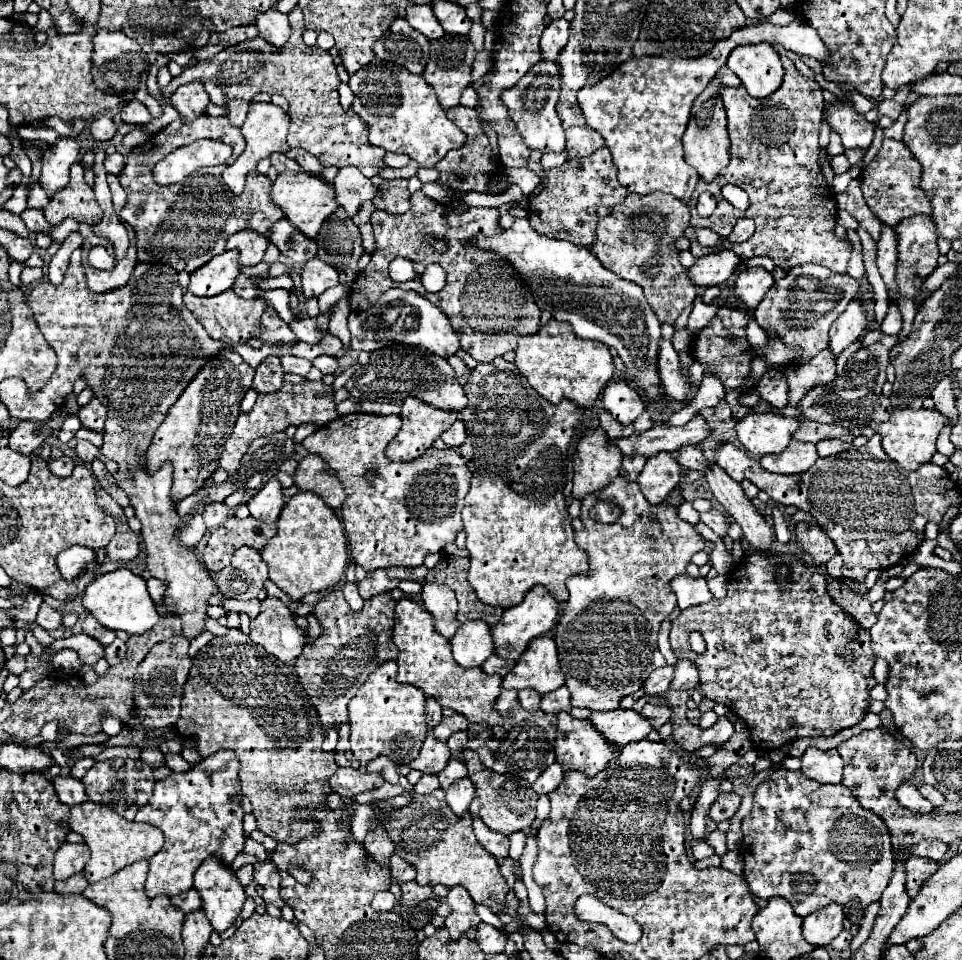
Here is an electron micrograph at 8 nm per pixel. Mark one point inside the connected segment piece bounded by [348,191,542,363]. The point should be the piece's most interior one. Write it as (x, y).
(488, 304)

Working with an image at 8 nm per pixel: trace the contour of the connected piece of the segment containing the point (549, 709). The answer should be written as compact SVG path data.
M560 687L552 693L546 693L542 695L542 703L540 703L540 709L544 713L560 713L560 711L570 711L572 709L572 703L570 703L570 691L568 687Z

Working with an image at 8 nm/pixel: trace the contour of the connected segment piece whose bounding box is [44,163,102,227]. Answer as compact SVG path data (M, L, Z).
M80 163L70 167L70 183L54 193L44 207L44 215L52 225L66 217L92 227L102 221L102 209L94 197L94 189L84 181L84 167Z

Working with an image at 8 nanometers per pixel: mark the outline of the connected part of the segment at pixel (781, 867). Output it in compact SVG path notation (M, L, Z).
M780 767L778 771L772 773L770 779L766 779L758 789L756 789L756 795L754 795L754 807L752 811L742 819L742 831L744 831L744 839L742 839L742 859L744 859L744 877L746 881L750 883L750 889L756 897L762 897L762 899L770 899L770 897L784 897L796 911L796 915L800 917L806 917L808 913L814 913L816 909L828 905L830 901L836 901L840 905L846 907L846 913L848 913L848 905L852 899L860 899L862 901L862 907L868 907L872 901L878 901L882 891L888 887L888 881L892 877L892 869L894 869L894 859L892 859L892 837L890 837L890 831L886 827L886 823L876 815L876 813L870 813L868 809L864 809L858 799L852 795L850 789L846 789L842 783L840 785L822 785L822 783L816 783L808 777L804 777L802 771L788 771L784 767Z

